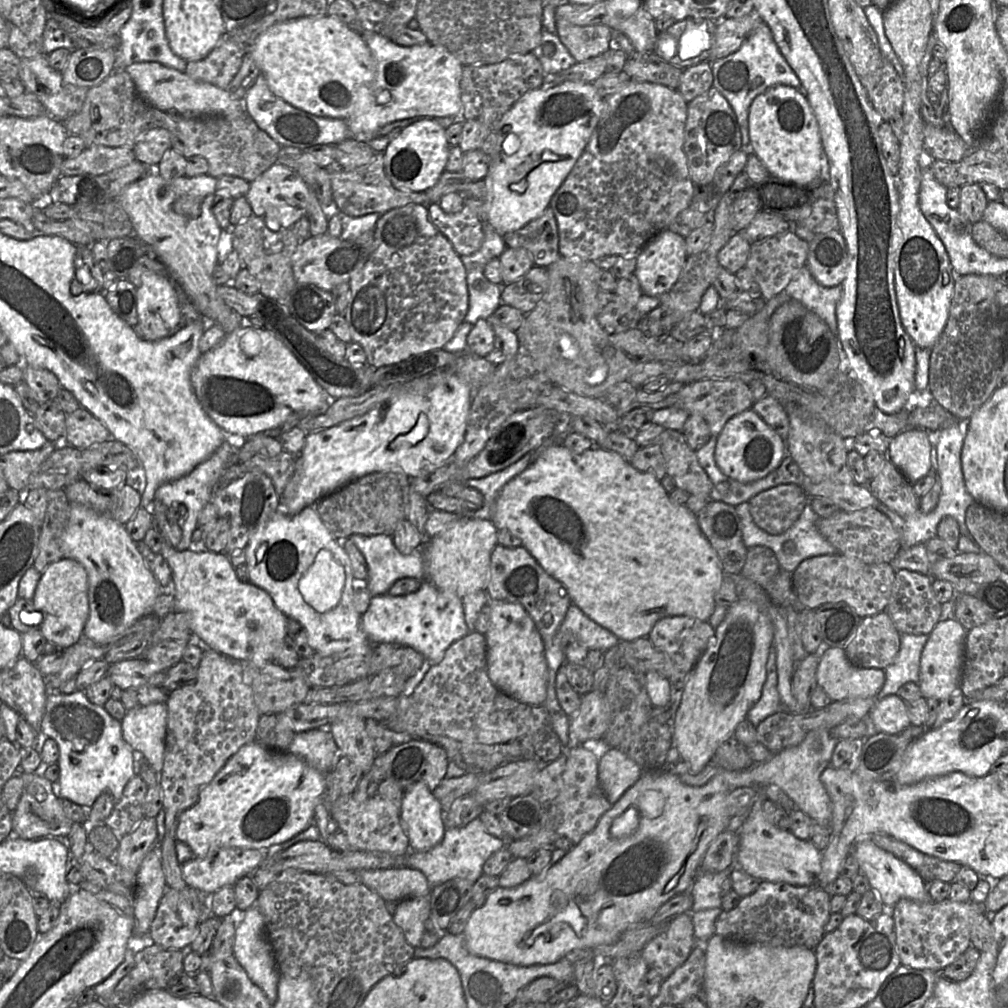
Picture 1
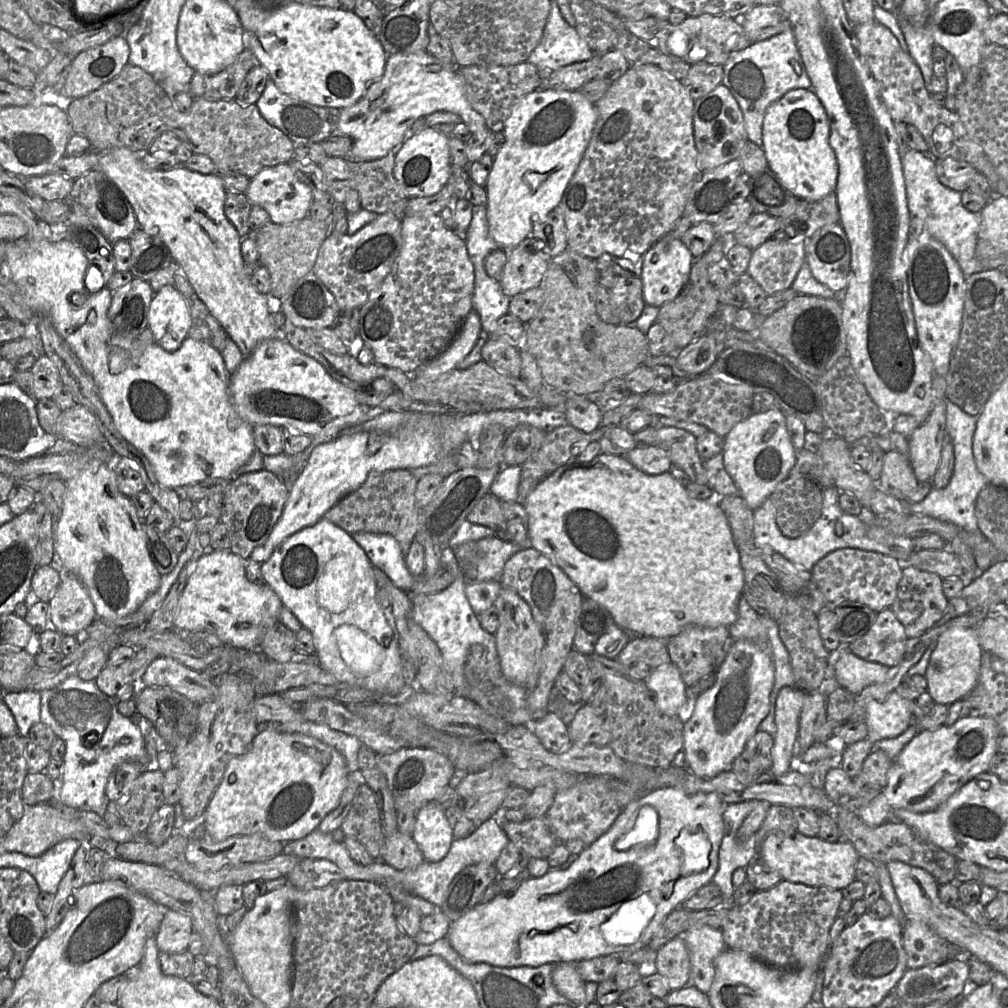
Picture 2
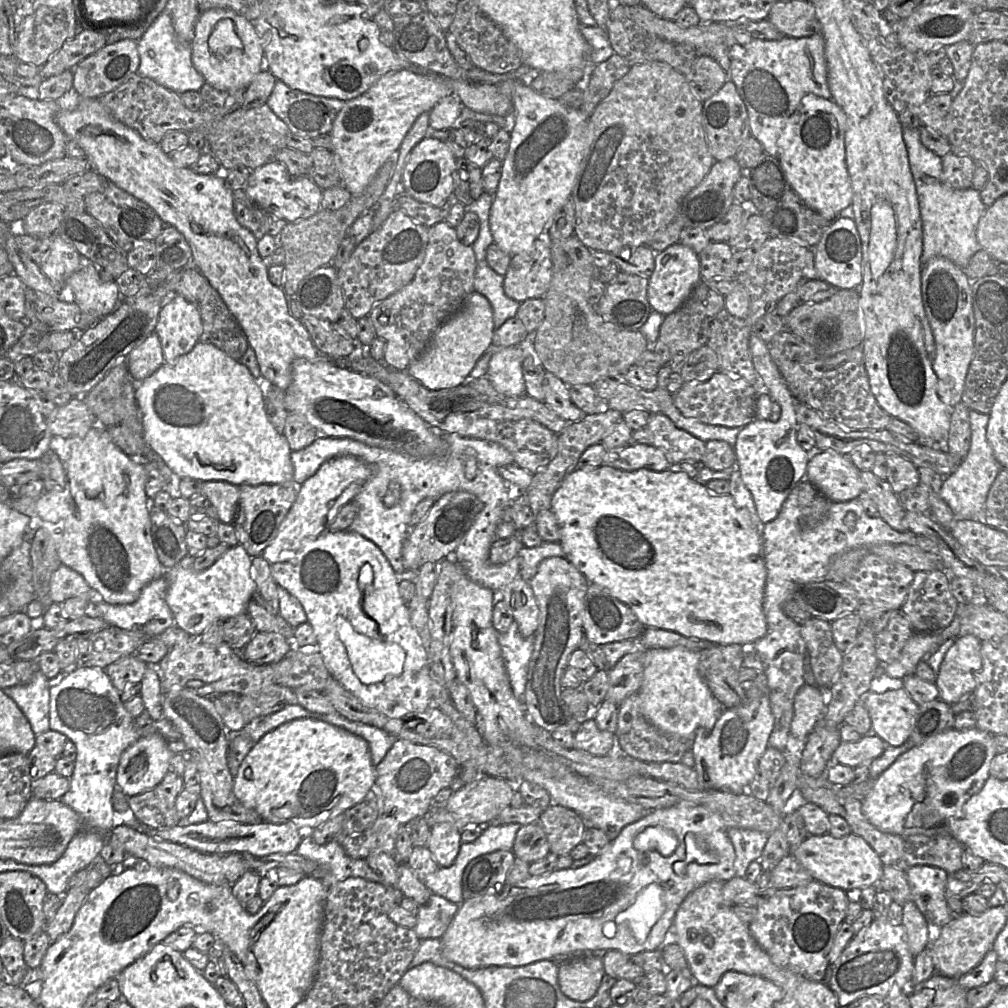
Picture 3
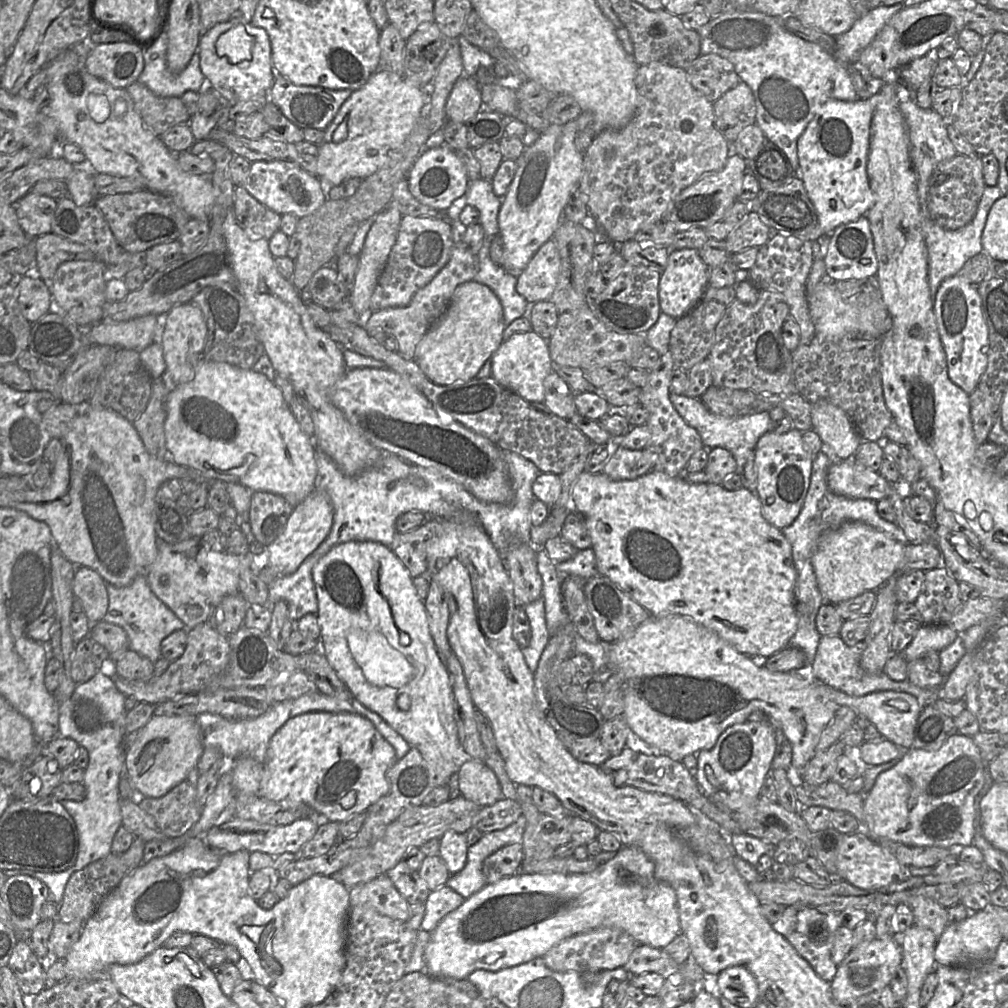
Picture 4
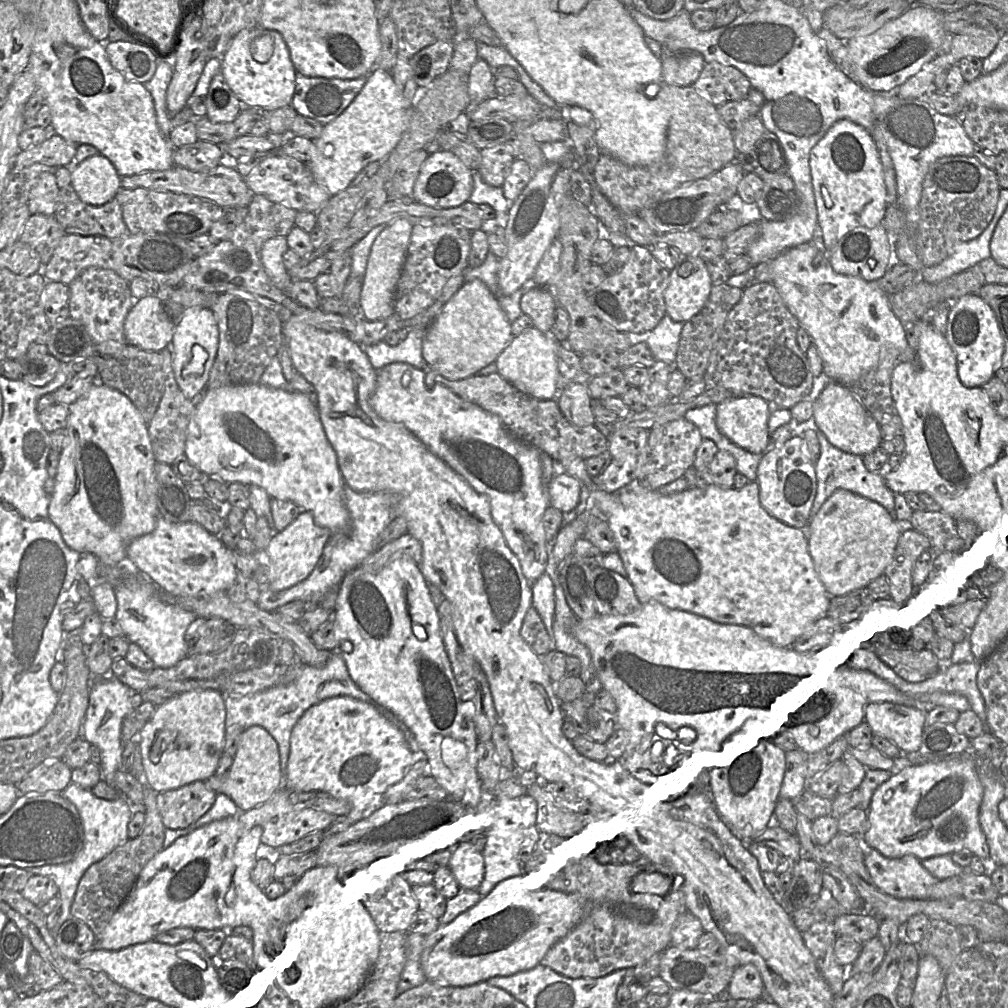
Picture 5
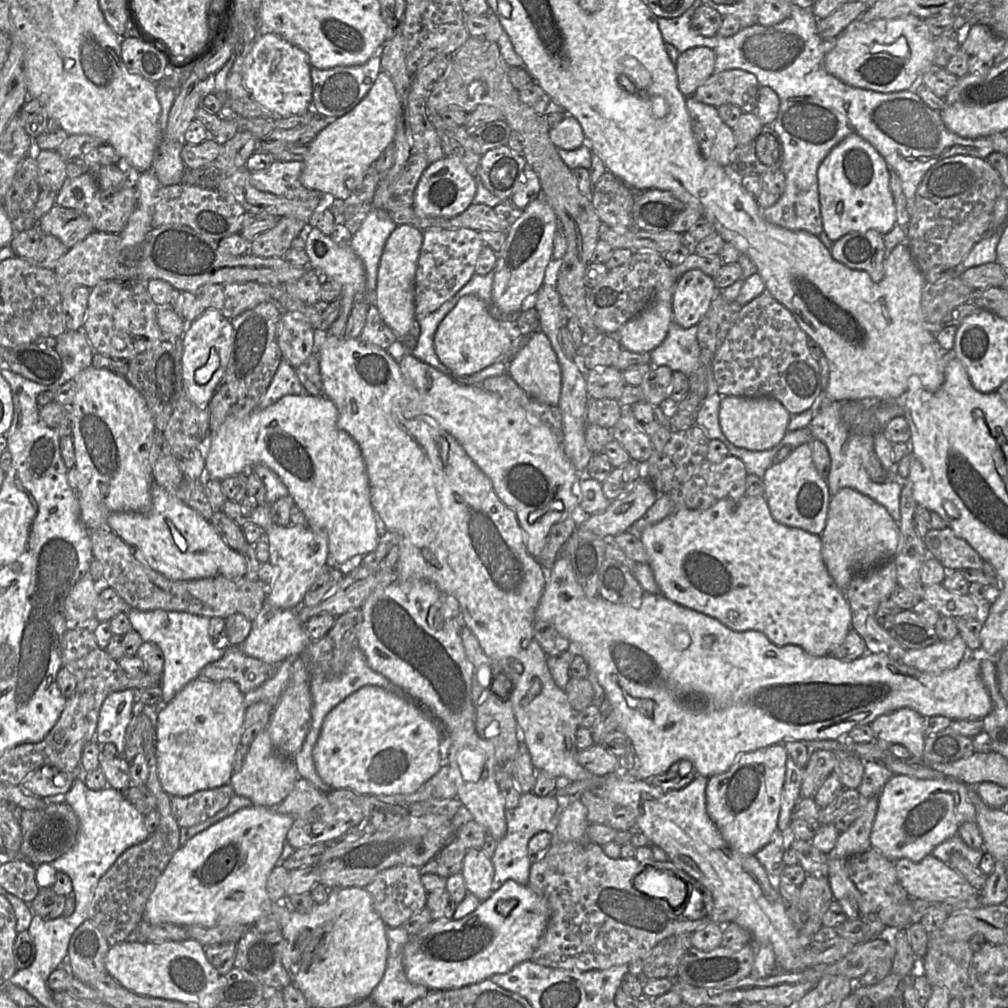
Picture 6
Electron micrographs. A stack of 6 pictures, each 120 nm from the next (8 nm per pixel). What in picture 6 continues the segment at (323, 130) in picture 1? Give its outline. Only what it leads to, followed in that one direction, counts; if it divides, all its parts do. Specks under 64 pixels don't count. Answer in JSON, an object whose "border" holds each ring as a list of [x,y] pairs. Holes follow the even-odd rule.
{"border":[[[379,52],[367,62],[355,66],[337,66],[330,69],[311,68],[311,109],[323,117],[341,117],[352,110],[369,92],[381,72]]]}

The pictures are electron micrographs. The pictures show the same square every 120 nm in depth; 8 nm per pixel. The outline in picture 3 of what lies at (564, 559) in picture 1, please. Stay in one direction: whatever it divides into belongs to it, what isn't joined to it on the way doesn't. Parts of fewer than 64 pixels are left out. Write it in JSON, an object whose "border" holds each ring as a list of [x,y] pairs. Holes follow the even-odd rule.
{"border":[[[602,464],[598,467],[579,466],[570,473],[554,493],[550,509],[560,525],[559,544],[564,552],[564,558],[570,561],[590,583],[608,589],[612,595],[627,605],[646,628],[661,628],[688,638],[717,644],[740,644],[744,647],[752,645],[766,634],[767,622],[763,610],[766,584],[763,537],[748,512],[739,508],[731,495],[711,493],[705,483],[691,479],[677,467],[671,466],[664,471],[648,469],[624,471]]]}

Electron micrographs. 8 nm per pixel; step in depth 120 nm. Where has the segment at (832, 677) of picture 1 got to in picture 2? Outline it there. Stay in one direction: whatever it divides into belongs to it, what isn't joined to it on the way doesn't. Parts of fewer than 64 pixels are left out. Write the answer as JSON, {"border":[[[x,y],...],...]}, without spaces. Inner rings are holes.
{"border":[[[847,647],[835,661],[834,672],[839,687],[849,693],[859,694],[866,687],[882,682],[887,675],[888,667],[863,660]]]}

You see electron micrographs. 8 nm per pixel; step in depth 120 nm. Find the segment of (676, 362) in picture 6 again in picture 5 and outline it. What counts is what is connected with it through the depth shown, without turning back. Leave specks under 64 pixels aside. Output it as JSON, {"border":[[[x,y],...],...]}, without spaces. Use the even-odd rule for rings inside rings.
{"border":[[[666,314],[653,330],[634,338],[643,339],[656,361],[674,366],[682,326]]]}

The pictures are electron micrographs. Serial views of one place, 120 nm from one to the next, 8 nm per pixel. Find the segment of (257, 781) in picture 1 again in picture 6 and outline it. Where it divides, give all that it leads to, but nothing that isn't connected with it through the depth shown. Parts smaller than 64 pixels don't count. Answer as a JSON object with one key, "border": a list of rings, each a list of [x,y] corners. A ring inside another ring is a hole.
{"border":[[[364,686],[345,698],[327,714],[323,721],[320,735],[313,747],[312,757],[319,777],[333,789],[349,789],[360,795],[372,796],[410,794],[419,789],[446,763],[446,742],[444,741],[444,735],[442,727],[413,699],[405,695],[392,693],[381,687]]]}

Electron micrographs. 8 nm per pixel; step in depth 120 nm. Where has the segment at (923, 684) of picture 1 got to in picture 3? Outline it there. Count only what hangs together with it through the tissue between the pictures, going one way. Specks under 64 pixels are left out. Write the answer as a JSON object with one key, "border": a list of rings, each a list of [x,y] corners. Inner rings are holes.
{"border":[[[962,634],[955,638],[940,665],[935,684],[939,689],[939,698],[949,705],[972,693],[978,683],[982,669],[981,641],[971,634]]]}

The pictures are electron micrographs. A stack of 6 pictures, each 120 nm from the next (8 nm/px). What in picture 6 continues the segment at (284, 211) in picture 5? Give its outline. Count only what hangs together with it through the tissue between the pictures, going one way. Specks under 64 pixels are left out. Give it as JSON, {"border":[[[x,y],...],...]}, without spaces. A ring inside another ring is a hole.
{"border":[[[280,217],[276,226],[268,231],[265,231],[251,240],[251,254],[260,257],[284,257],[285,254],[292,248],[292,242],[297,238],[306,223],[294,217]]]}

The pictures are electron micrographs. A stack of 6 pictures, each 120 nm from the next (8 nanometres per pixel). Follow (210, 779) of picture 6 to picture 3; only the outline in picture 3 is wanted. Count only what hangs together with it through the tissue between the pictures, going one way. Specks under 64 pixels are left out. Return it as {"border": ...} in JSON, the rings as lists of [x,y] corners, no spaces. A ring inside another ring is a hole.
{"border":[[[159,734],[139,738],[120,757],[116,785],[129,798],[153,789],[170,771],[174,754]]]}

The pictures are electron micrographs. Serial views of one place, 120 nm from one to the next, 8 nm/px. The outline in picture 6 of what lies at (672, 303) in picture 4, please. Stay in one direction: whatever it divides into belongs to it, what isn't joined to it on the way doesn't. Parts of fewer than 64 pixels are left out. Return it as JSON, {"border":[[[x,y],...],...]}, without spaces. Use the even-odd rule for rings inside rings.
{"border":[[[698,269],[685,272],[674,285],[673,320],[683,328],[697,325],[717,292],[711,276]]]}

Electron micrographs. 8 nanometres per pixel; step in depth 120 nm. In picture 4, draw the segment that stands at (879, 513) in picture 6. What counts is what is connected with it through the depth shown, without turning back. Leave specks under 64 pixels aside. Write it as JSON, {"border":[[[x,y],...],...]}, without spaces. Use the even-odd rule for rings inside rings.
{"border":[[[859,521],[844,522],[837,529],[825,533],[813,556],[825,604],[836,605],[866,591],[878,591],[899,568],[907,544]]]}

